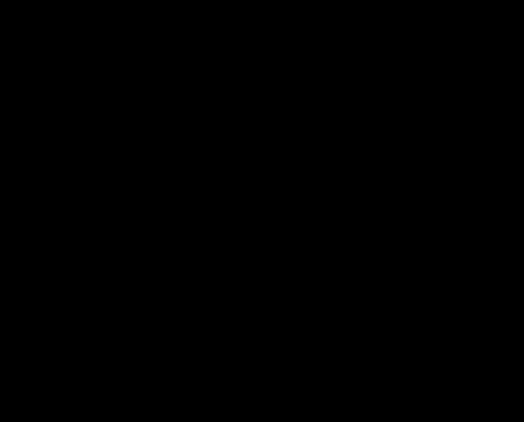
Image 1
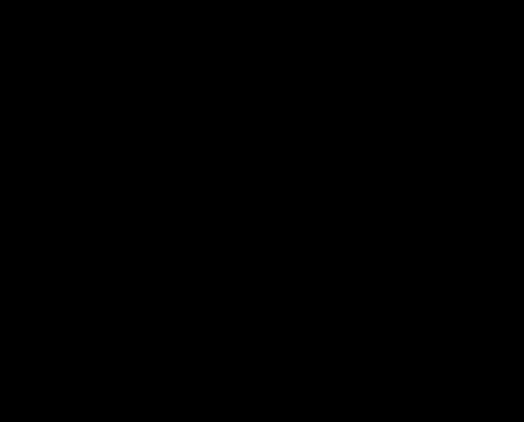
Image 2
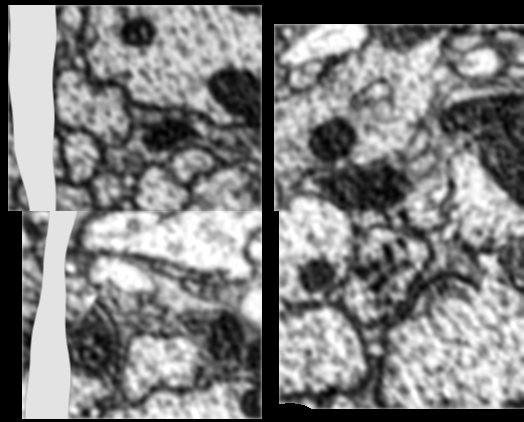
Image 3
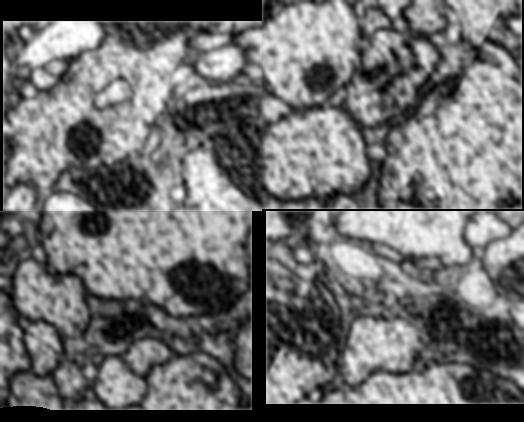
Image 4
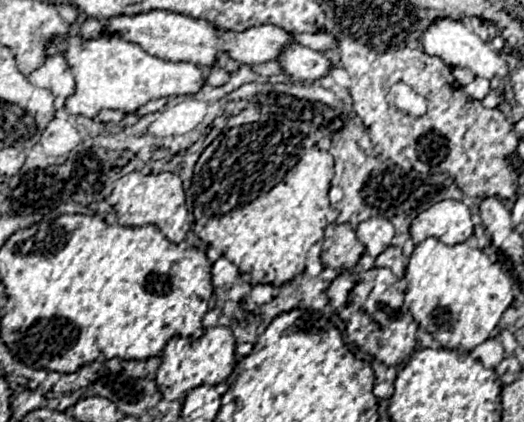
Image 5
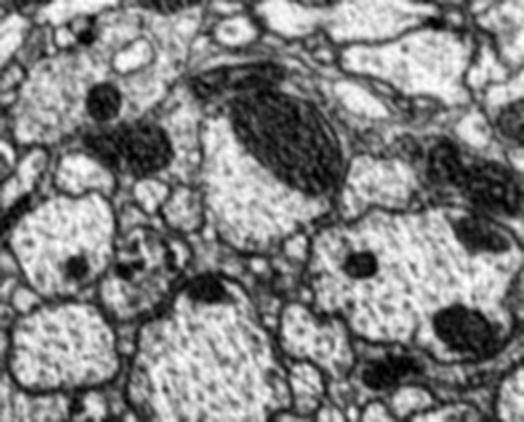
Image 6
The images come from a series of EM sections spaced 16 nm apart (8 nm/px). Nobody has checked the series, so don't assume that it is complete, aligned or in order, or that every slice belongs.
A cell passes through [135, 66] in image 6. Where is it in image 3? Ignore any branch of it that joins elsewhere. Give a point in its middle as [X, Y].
[378, 91]

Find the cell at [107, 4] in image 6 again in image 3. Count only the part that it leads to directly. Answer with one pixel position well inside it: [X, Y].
[347, 30]

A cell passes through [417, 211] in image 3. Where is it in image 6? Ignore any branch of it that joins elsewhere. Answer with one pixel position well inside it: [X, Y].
[183, 214]

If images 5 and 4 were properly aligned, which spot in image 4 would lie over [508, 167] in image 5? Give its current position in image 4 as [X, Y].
[7, 155]

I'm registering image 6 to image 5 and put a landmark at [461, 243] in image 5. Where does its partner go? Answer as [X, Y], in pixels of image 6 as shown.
[65, 194]

